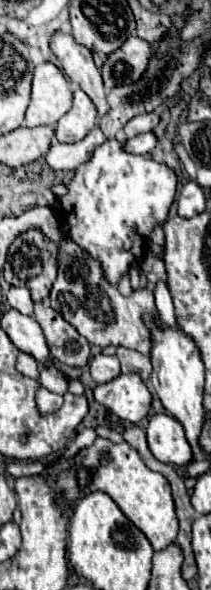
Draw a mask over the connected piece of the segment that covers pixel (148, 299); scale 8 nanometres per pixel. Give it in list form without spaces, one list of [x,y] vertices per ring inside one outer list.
[[[66,237],[60,241],[58,251],[58,275],[50,291],[50,305],[62,305],[60,315],[82,335],[90,345],[108,347],[108,345],[124,345],[128,349],[136,349],[144,355],[150,355],[150,331],[142,321],[142,313],[156,313],[154,295],[148,289],[134,289],[128,297],[124,297],[100,269],[100,263],[84,253],[74,241]]]

